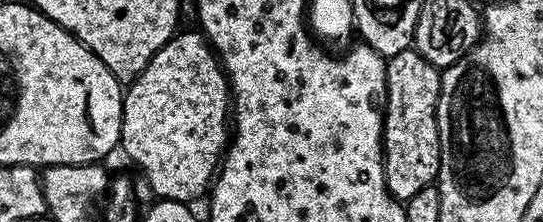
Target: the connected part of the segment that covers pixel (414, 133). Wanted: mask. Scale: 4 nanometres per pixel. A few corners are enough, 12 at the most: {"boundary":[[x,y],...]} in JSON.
{"boundary":[[386,59],[383,171],[406,200],[439,177],[440,67]]}

